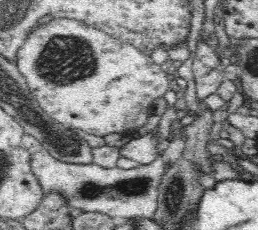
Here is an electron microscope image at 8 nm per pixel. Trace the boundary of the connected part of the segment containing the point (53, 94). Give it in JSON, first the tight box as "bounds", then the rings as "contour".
{"bounds":[16,18,171,137],"contour":[[[53,18],[50,21],[46,21],[46,23],[38,23],[33,28],[32,33],[29,33],[28,37],[24,40],[24,45],[18,48],[16,64],[20,73],[25,77],[30,91],[32,91],[32,95],[50,117],[56,118],[56,121],[70,129],[78,129],[78,131],[92,133],[92,135],[99,135],[100,137],[108,135],[108,133],[114,133],[115,131],[123,134],[137,131],[158,108],[164,93],[170,90],[168,81],[171,77],[160,68],[159,63],[155,63],[150,58],[150,55],[140,51],[132,44],[120,41],[120,38],[112,37],[108,33],[77,19]]]}

